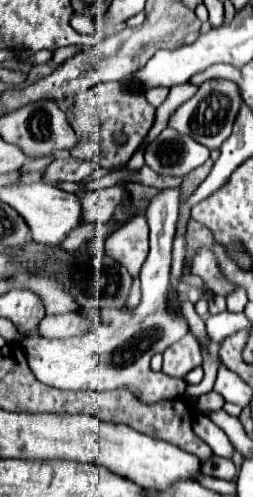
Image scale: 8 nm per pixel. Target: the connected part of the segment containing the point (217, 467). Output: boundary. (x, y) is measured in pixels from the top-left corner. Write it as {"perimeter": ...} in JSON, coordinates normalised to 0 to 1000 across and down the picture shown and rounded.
{"perimeter":[[[842,913],[826,930],[794,930],[794,950],[818,958],[874,962],[874,966],[913,966],[929,958],[929,934],[905,922],[874,922]]]}

